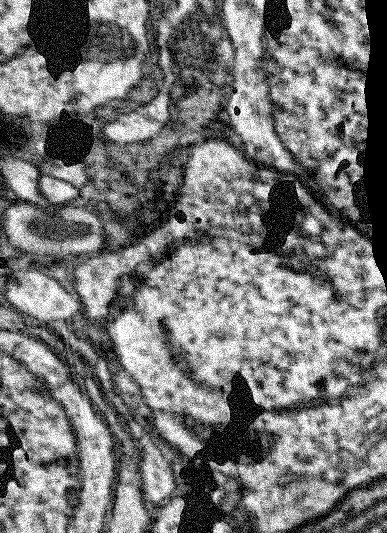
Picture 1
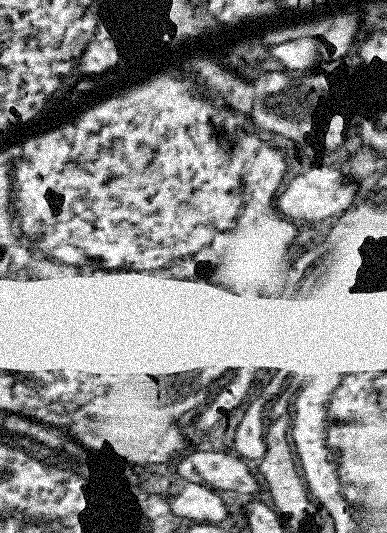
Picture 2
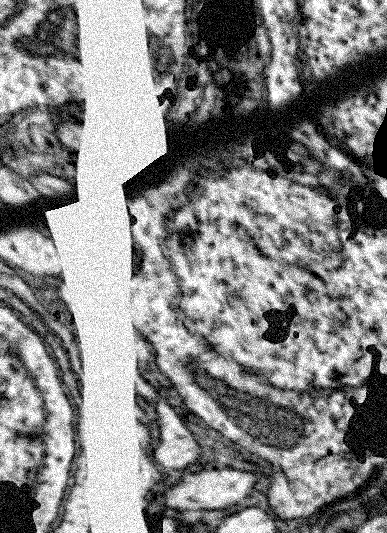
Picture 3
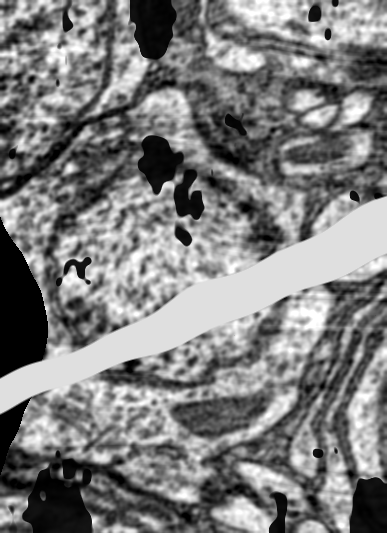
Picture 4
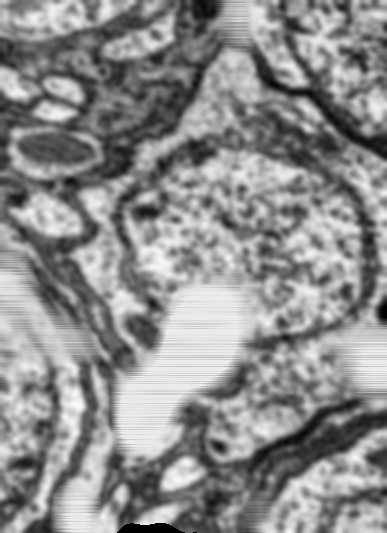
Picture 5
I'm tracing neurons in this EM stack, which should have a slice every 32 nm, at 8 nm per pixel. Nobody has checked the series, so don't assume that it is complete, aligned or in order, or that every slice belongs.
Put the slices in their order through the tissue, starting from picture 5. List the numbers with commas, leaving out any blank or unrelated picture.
5, 3, 2, 1, 4

